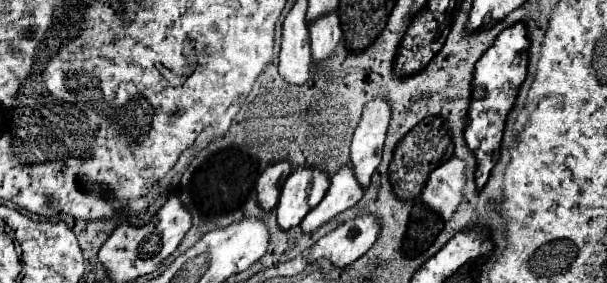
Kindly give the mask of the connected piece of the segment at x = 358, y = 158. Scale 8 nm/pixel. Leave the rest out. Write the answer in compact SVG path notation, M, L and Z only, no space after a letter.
M376 97L366 105L360 125L354 131L350 159L356 181L362 185L362 189L370 185L370 177L380 163L388 121L390 107L382 97Z

